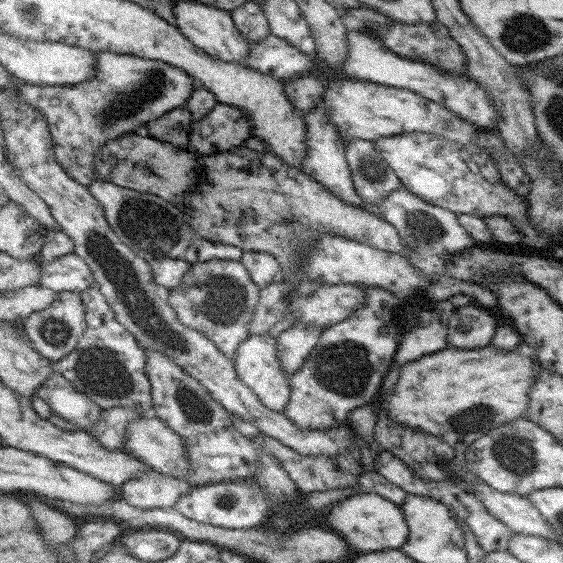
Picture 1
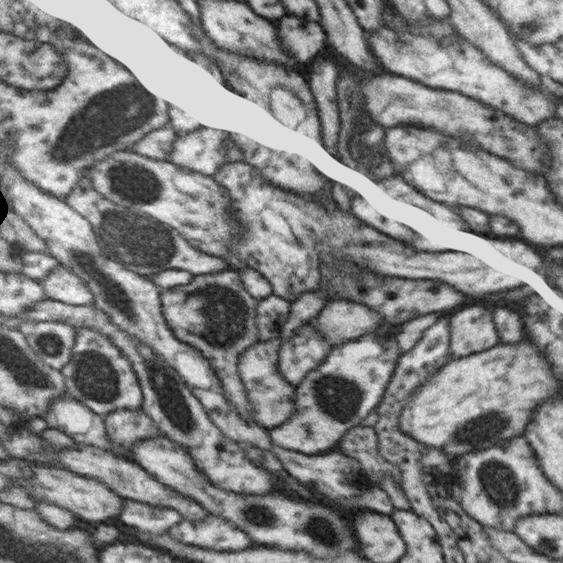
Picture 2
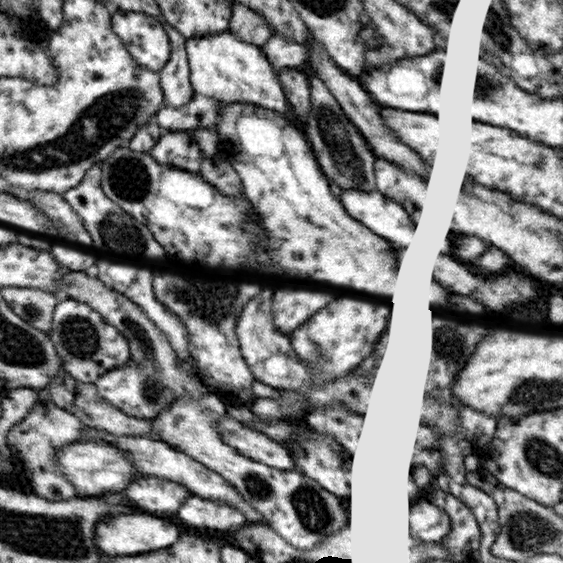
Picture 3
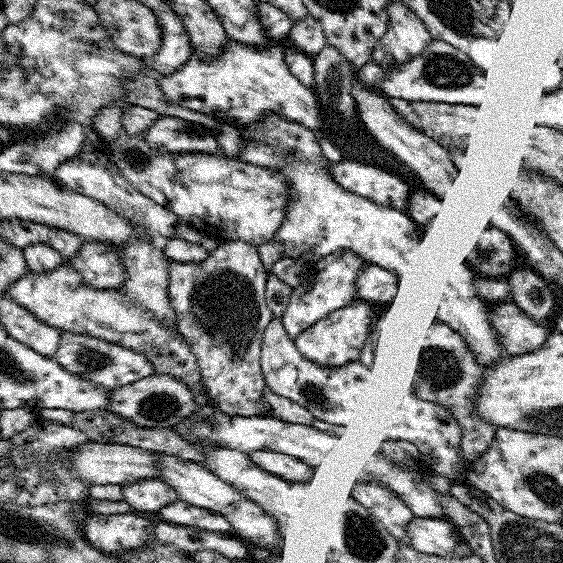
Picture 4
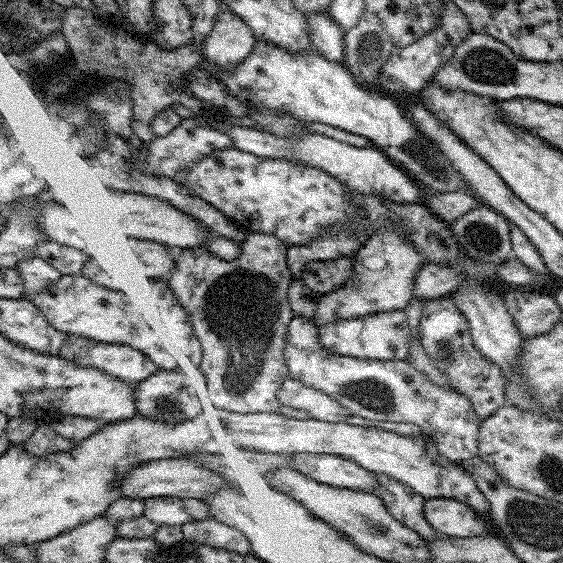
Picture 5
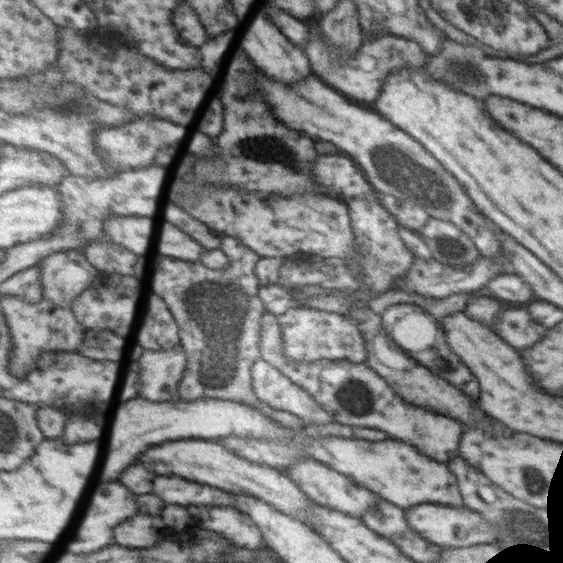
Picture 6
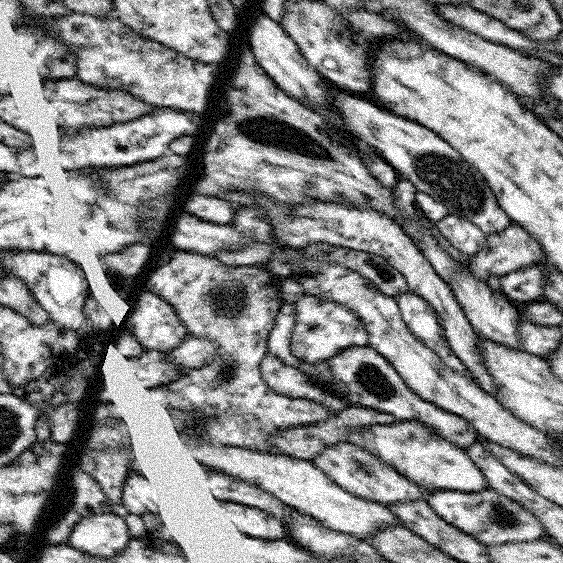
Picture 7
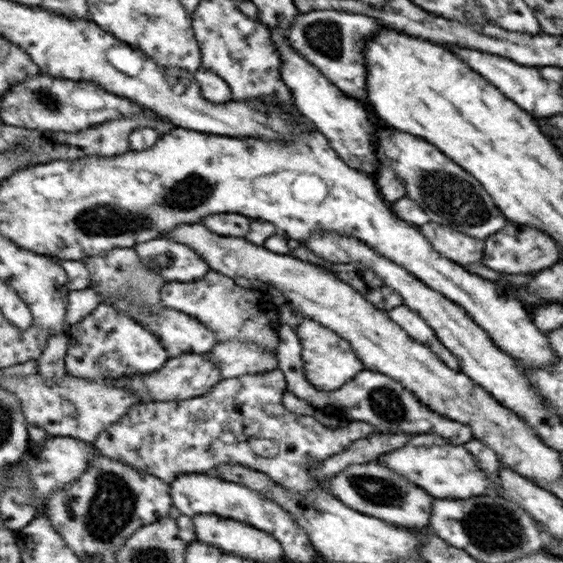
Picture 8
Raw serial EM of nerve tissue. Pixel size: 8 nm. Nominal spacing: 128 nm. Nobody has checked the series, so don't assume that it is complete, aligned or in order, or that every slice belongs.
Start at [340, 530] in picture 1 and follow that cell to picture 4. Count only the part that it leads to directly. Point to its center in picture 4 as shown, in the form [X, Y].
[427, 536]

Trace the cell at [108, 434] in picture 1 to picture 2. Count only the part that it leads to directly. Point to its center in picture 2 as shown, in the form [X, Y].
[124, 428]

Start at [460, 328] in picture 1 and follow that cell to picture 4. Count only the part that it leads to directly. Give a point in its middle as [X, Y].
[518, 336]

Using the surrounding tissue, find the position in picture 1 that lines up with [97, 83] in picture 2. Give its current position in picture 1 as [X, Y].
[112, 70]

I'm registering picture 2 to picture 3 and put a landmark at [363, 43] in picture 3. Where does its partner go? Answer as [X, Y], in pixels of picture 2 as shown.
[392, 21]

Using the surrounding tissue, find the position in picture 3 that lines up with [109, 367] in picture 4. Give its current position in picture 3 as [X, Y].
[99, 340]

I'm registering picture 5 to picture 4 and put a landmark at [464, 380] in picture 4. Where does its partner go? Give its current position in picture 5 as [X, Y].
[469, 362]

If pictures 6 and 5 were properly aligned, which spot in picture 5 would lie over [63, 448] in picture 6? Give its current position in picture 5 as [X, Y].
[25, 453]

